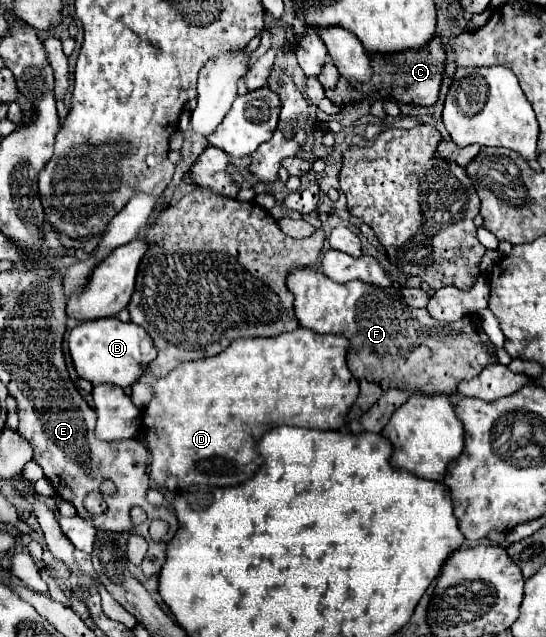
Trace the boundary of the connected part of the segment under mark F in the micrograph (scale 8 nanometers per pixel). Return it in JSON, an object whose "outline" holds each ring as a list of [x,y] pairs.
{"outline":[[[301,268],[289,274],[287,288],[295,296],[295,314],[299,324],[319,334],[345,334],[351,344],[347,352],[347,366],[351,374],[357,380],[367,378],[369,382],[381,384],[383,390],[401,388],[421,394],[451,394],[457,390],[457,382],[465,378],[475,378],[483,370],[483,366],[497,362],[495,348],[487,334],[481,330],[479,320],[475,320],[473,316],[463,316],[457,322],[441,324],[439,320],[431,318],[425,308],[411,308],[399,296],[395,286],[379,288],[375,284],[365,284],[359,280],[337,284],[319,270]]]}

